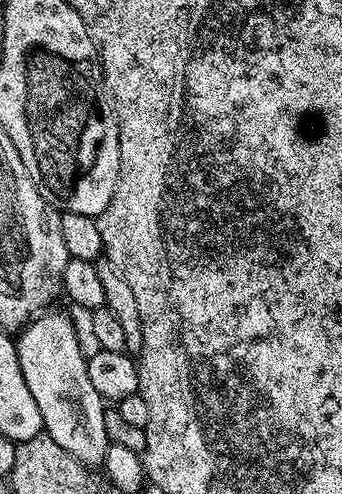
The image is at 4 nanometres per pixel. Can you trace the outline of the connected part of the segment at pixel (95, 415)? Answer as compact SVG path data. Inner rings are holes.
M54 313L44 314L43 318L39 319L37 324L22 336L24 338L17 341L20 372L24 372L24 384L28 384L28 392L32 392L32 400L36 400L36 408L40 408L44 433L52 436L52 440L56 440L56 444L60 444L64 452L72 452L72 456L82 466L101 467L106 461L106 449L110 446L108 432L104 432L104 412L108 406L100 396L100 392L96 392L96 387L92 385L92 380L88 377L86 357L76 344L74 330L70 326L67 315Z

